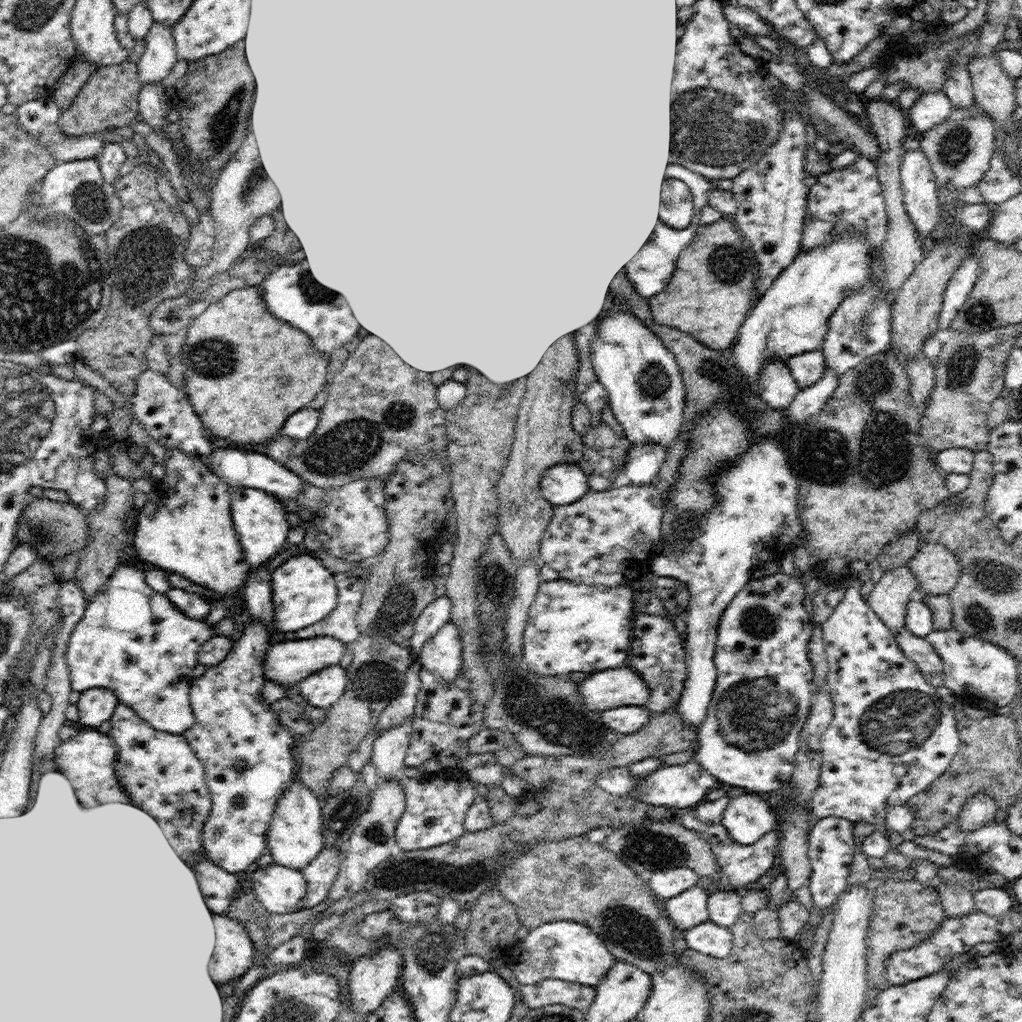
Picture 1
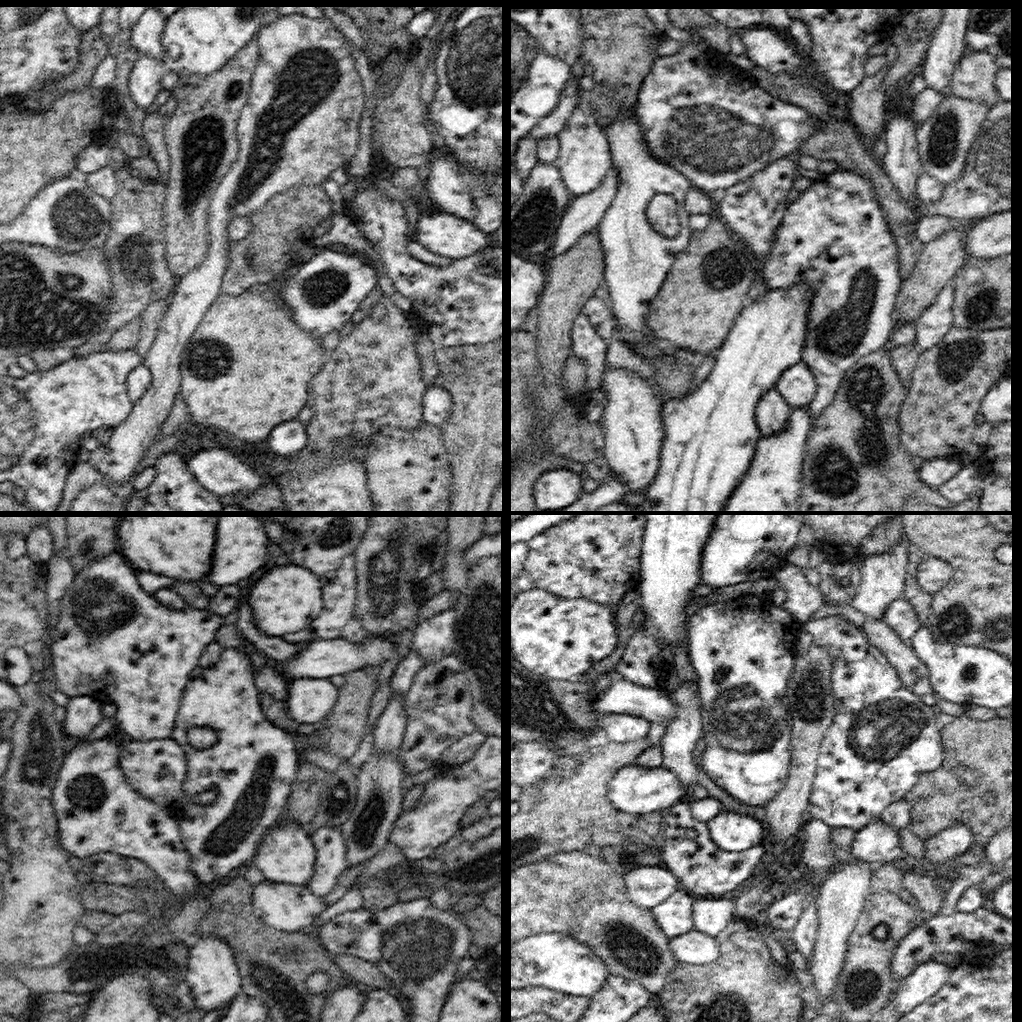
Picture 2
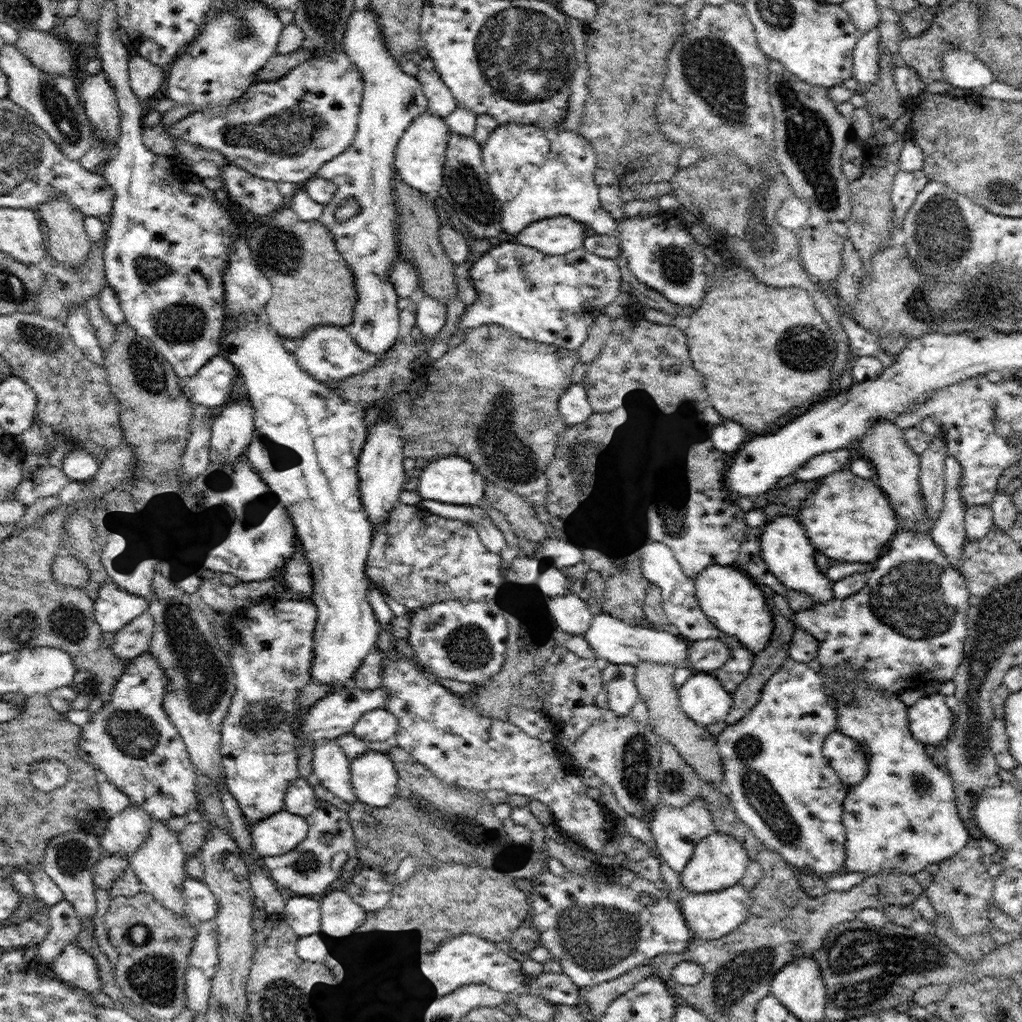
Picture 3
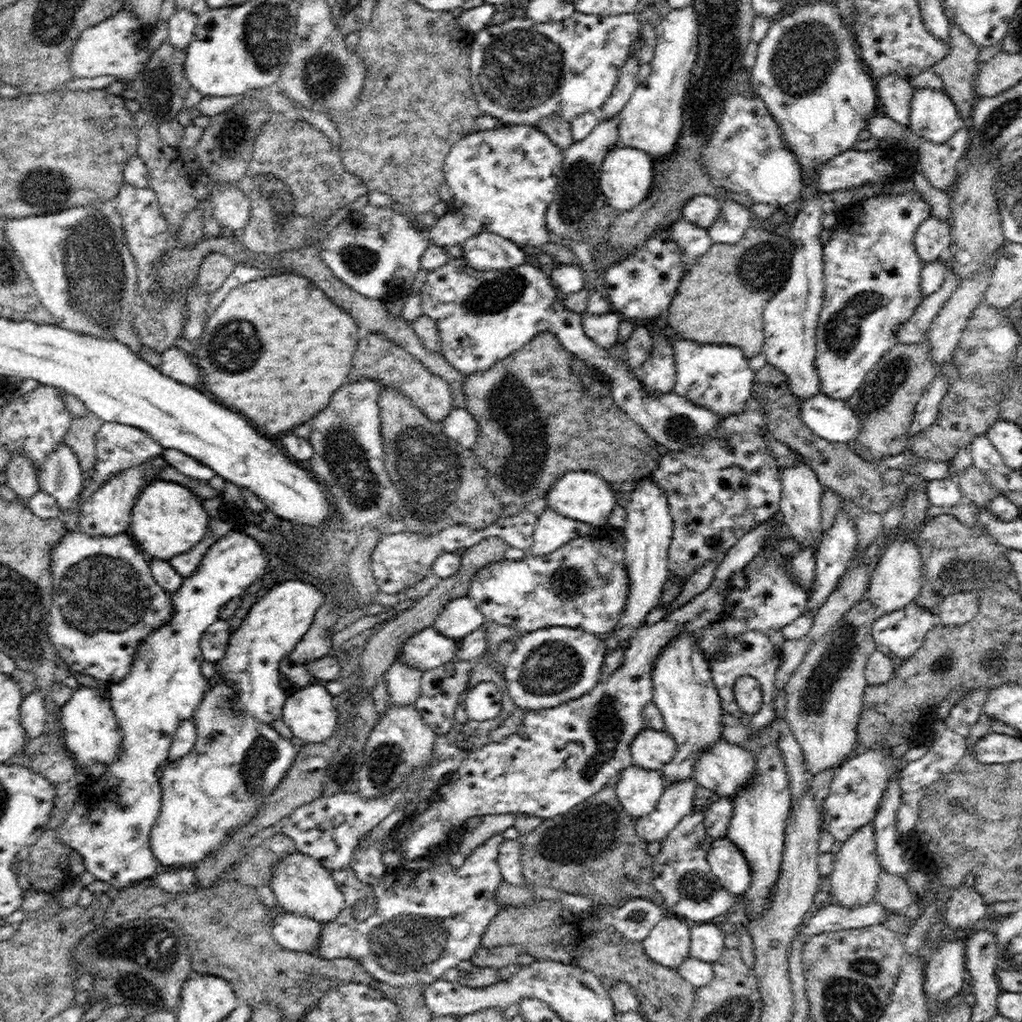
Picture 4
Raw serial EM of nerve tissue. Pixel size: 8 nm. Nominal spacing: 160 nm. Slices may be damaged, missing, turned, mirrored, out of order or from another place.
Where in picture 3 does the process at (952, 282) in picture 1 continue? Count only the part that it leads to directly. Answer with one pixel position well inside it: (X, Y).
(84, 336)

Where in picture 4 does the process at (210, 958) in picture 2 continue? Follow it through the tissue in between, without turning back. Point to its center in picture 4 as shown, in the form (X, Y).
(204, 1001)

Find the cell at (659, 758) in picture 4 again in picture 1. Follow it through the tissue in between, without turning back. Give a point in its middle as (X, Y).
(625, 720)

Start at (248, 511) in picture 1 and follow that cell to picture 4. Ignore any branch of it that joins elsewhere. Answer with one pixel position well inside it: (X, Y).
(109, 827)

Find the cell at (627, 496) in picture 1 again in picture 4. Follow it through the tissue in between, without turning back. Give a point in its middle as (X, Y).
(583, 585)

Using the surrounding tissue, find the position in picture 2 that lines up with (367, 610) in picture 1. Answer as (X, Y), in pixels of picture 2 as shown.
(356, 616)

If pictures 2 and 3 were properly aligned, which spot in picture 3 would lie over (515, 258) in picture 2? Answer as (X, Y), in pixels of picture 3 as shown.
(495, 250)

